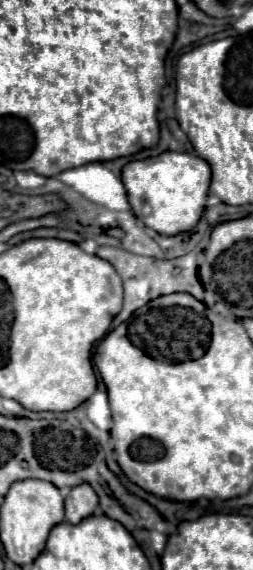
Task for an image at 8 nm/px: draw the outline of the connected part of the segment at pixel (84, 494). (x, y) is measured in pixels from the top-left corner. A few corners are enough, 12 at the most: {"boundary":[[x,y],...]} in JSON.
{"boundary":[[89,484],[71,488],[65,498],[65,520],[91,516],[99,498]]}

